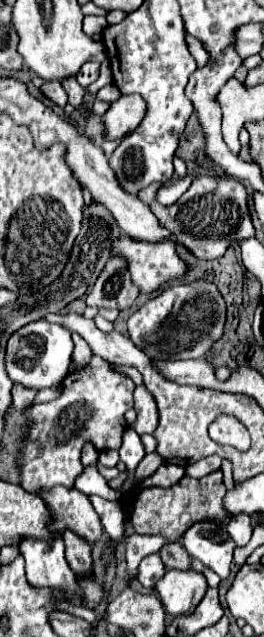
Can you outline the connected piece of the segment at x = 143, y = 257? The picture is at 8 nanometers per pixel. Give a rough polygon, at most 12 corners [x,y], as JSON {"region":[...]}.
{"region":[[121,234],[125,254],[141,292],[181,278],[185,262],[171,242],[139,242]]}

